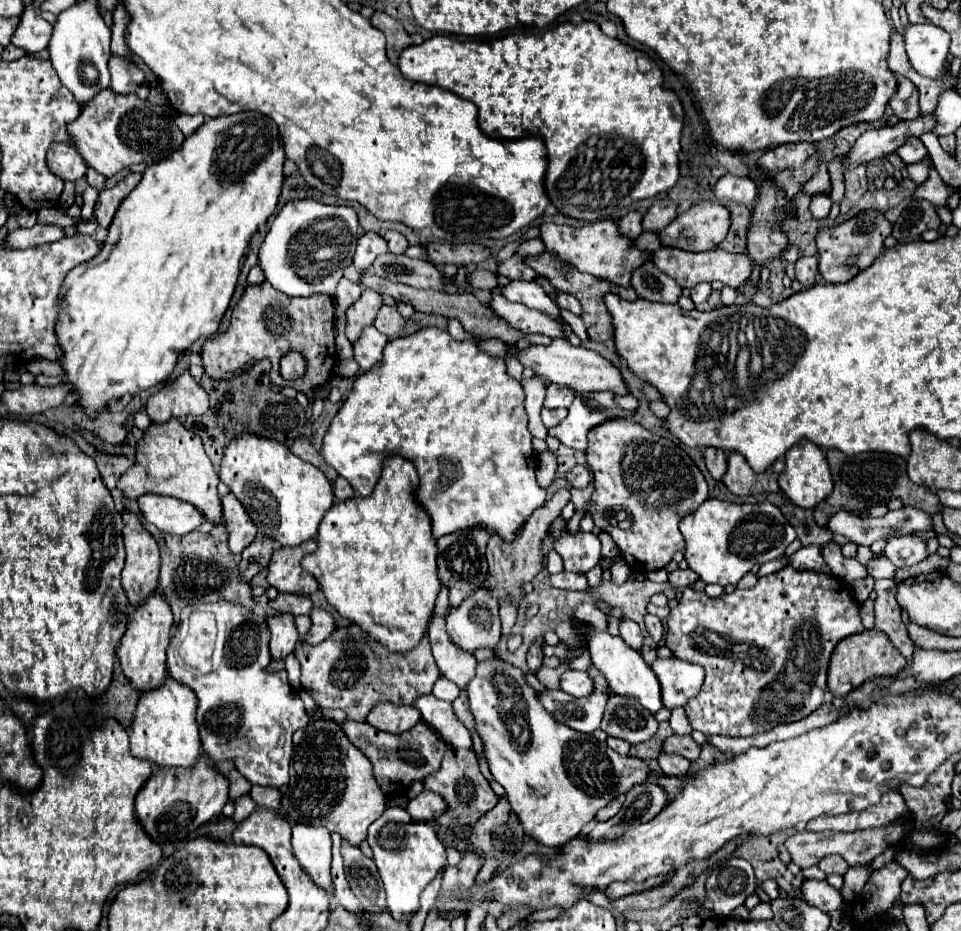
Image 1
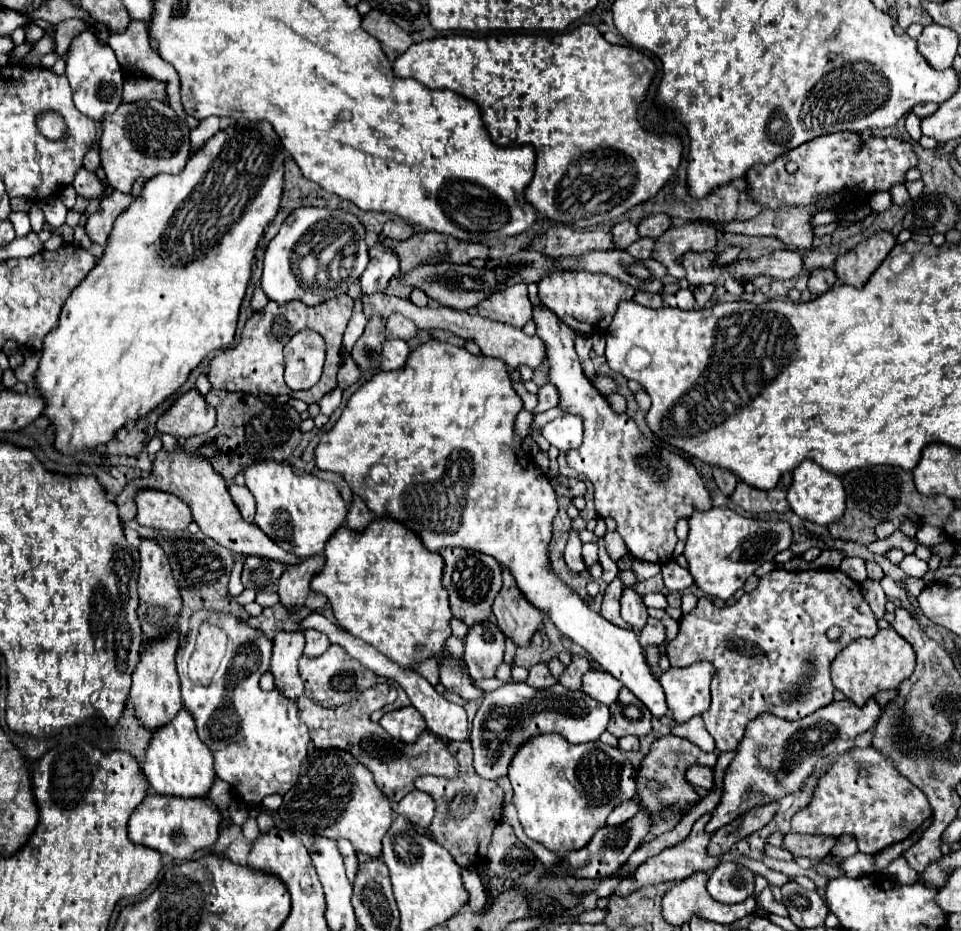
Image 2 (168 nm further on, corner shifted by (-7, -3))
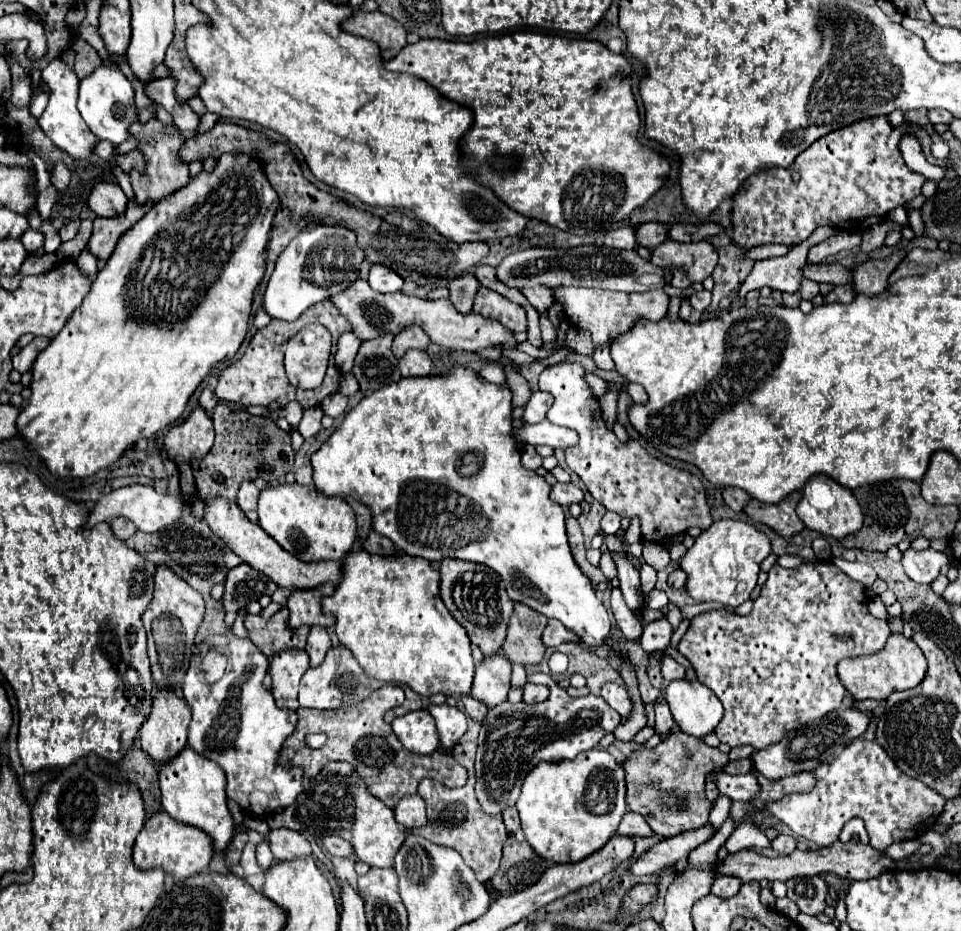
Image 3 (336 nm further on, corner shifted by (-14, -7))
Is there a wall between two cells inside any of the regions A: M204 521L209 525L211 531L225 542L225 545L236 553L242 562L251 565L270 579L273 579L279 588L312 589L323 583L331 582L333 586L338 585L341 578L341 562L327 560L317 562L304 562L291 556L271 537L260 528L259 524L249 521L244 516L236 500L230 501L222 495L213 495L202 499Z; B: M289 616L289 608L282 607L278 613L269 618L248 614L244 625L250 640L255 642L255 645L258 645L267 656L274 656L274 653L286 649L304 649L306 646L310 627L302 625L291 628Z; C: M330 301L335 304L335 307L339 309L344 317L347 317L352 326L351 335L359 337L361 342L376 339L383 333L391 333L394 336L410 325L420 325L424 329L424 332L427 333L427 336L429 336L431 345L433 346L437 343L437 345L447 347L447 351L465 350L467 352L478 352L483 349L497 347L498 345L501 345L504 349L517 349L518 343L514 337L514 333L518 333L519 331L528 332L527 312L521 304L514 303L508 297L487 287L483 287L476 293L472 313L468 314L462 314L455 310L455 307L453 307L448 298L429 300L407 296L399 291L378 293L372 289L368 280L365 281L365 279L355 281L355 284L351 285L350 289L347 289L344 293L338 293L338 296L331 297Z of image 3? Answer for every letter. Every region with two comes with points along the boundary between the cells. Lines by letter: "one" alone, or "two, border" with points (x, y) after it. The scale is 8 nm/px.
A: one
B: one
C: two, border (472, 312), (474, 311), (490, 319), (498, 320), (514, 332)

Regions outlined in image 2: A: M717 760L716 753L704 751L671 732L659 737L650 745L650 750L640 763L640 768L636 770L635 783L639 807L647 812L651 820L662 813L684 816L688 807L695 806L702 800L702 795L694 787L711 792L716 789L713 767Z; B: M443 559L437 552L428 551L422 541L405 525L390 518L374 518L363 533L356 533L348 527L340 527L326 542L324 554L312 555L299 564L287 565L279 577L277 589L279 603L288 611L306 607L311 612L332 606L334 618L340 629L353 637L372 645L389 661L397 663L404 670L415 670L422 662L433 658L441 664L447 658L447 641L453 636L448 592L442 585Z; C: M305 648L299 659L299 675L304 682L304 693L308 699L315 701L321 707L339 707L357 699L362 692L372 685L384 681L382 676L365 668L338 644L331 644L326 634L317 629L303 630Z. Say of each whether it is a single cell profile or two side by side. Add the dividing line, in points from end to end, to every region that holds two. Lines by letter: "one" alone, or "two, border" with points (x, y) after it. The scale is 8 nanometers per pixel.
A: two, border (712, 768), (703, 764), (692, 764), (685, 771), (685, 777), (694, 786)
B: two, border (323, 554), (323, 566), (311, 579), (309, 587), (323, 594), (328, 603)
C: two, border (330, 643), (318, 656), (311, 657), (303, 654)

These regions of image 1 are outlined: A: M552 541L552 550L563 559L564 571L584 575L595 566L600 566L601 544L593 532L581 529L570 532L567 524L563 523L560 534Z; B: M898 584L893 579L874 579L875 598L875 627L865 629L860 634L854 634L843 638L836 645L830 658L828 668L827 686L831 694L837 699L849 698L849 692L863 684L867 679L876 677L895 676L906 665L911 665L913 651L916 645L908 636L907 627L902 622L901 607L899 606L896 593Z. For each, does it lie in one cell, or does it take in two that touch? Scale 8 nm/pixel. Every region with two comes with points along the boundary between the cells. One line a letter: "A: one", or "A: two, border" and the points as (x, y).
A: one
B: two, border (874, 629), (878, 629), (889, 639), (890, 643), (907, 660), (908, 664)

